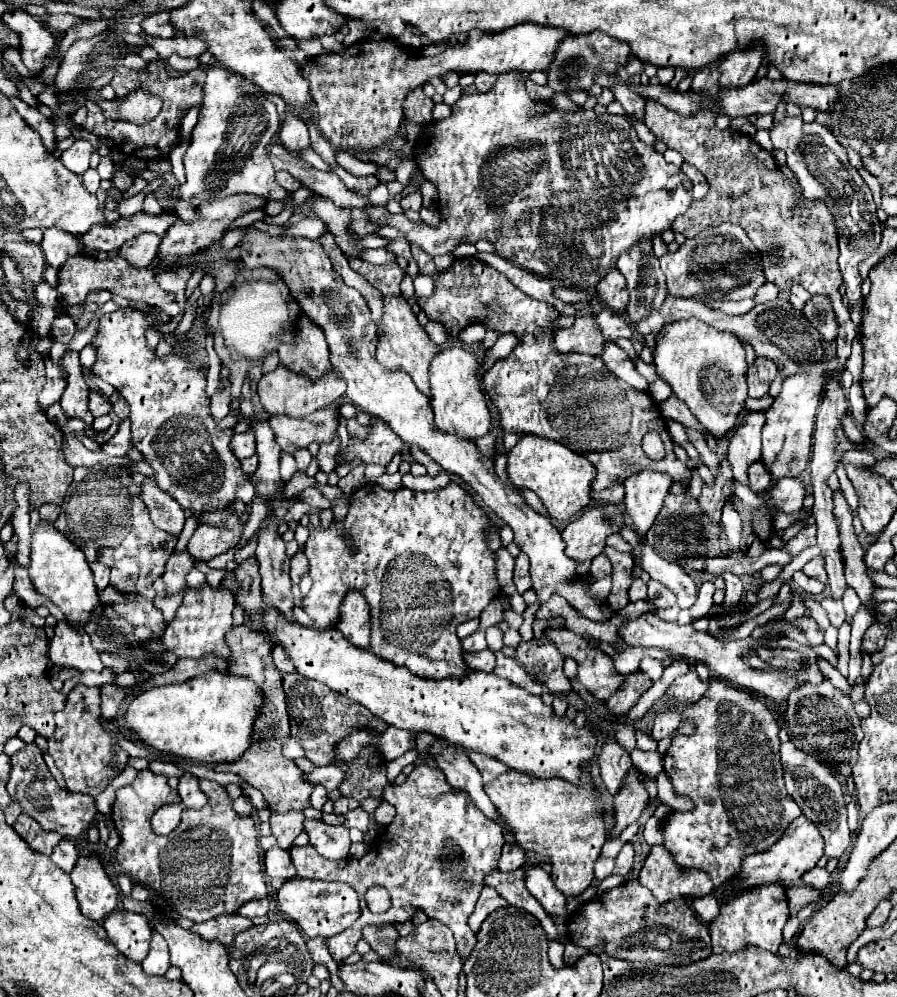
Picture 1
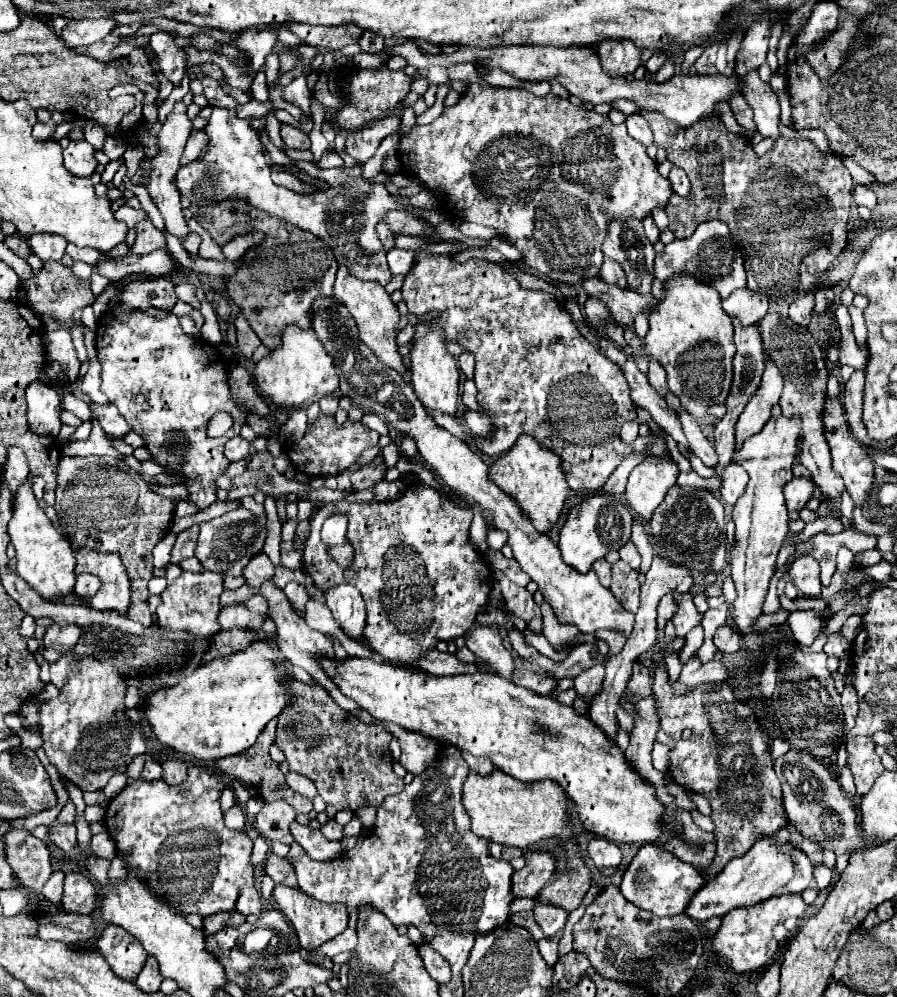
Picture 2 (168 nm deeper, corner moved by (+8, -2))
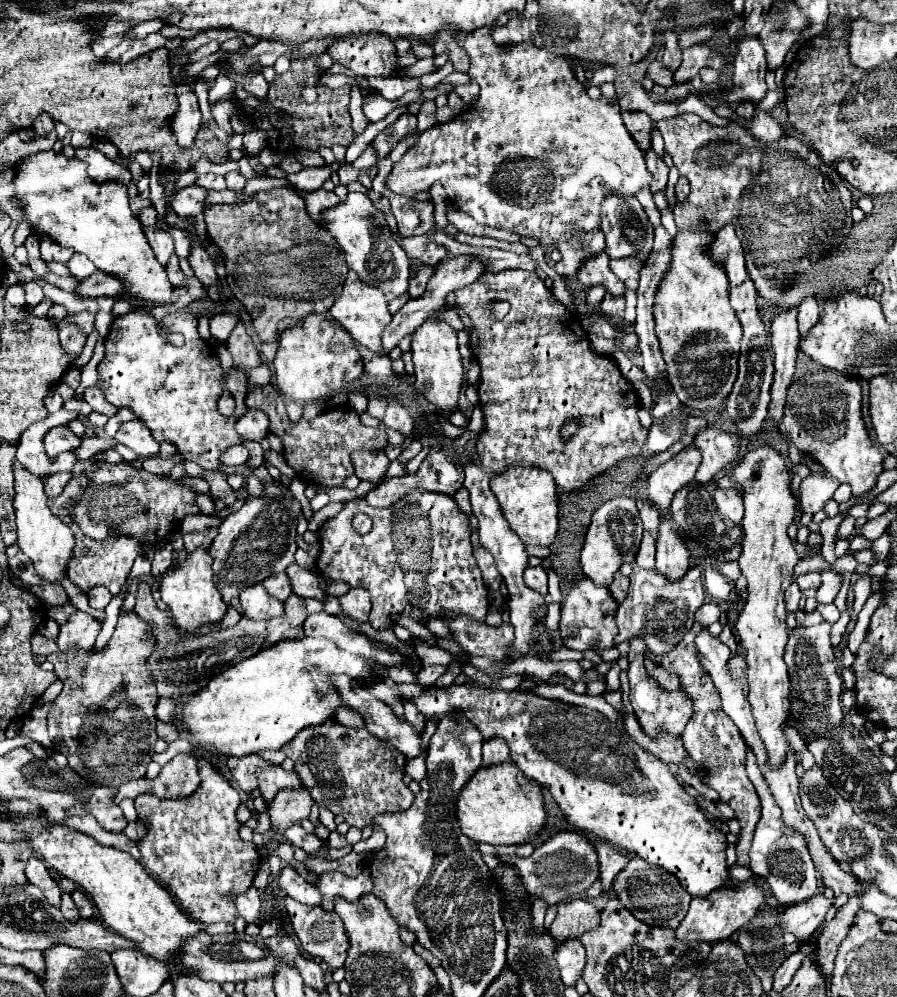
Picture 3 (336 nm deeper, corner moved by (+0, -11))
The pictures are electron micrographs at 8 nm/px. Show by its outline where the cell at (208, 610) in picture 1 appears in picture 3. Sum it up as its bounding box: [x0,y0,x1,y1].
[160,547,228,633]

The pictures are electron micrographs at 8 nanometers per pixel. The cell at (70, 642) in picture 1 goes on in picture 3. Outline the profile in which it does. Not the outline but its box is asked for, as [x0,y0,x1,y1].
[56,611,102,651]

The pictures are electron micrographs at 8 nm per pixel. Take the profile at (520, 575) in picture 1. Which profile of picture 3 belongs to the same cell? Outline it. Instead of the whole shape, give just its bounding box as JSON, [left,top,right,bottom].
[524,567,548,595]

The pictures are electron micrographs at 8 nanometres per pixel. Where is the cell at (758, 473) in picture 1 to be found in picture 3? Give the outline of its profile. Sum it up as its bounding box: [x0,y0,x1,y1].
[714,489,744,525]

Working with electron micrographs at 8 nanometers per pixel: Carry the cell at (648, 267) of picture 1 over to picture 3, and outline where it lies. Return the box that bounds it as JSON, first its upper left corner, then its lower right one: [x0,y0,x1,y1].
[602,195,654,261]

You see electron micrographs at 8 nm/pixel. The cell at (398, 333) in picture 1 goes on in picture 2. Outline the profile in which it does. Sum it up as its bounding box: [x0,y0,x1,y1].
[334,266,408,374]

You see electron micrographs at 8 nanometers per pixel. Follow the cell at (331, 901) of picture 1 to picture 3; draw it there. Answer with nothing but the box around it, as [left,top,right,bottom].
[286,899,348,969]

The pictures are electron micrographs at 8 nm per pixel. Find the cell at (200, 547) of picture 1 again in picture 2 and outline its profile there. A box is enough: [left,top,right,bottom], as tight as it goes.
[196,508,266,576]

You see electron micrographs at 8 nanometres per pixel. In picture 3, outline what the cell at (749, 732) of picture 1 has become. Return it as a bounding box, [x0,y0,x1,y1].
[660,623,760,867]

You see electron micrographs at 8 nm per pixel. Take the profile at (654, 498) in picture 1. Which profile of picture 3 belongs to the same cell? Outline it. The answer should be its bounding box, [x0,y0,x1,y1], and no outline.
[648,445,702,511]

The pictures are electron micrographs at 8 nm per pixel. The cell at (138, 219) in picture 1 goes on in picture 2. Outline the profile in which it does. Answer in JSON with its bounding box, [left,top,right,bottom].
[66,244,100,264]

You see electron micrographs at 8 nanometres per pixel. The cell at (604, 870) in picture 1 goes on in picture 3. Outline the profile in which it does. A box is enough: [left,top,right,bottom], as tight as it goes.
[598,843,628,889]

